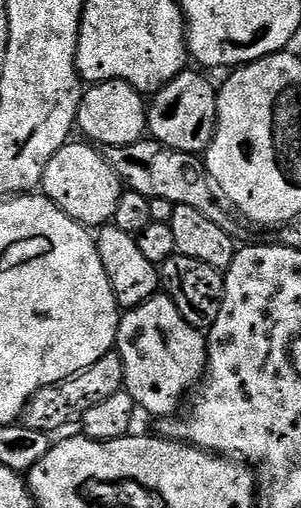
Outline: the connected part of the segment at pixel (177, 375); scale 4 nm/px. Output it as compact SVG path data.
M164 295L147 299L122 316L121 325L117 329L115 351L123 359L124 392L132 395L133 404L138 410L146 409L153 419L160 419L176 410L173 408L180 403L181 396L183 401L187 390L200 382L205 372L205 361L209 358L206 334L191 323L187 323L187 319L179 315L179 307L175 307L172 299Z

